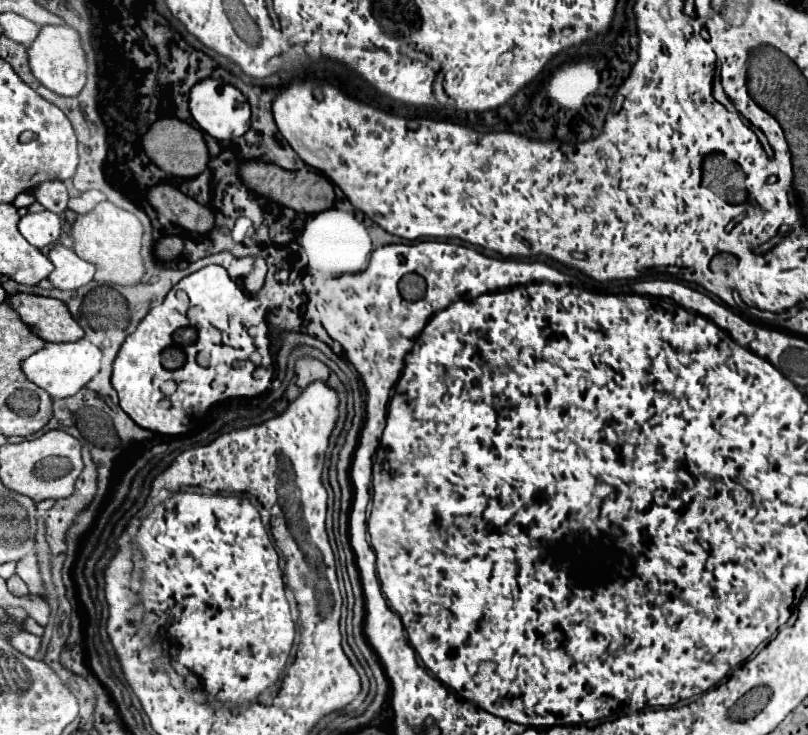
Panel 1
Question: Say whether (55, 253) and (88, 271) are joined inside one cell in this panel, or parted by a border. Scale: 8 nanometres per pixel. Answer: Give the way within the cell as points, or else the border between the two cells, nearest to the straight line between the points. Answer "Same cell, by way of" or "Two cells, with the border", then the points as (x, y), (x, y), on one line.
Same cell, by way of (73, 270)

